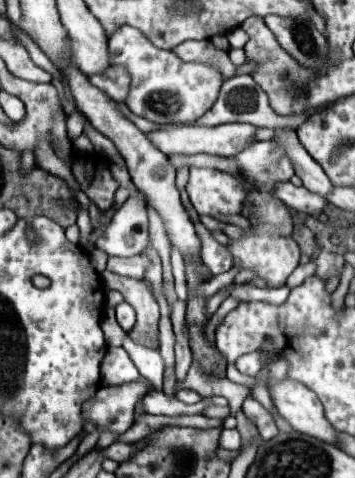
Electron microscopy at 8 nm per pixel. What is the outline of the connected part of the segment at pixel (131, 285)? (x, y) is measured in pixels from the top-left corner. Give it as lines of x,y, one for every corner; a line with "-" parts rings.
101,272
101,280
109,290
119,290
137,312
137,324
131,330
131,338
139,338
141,334
151,334
157,338
157,322
159,322
159,306
147,286
145,278
119,276
113,272

